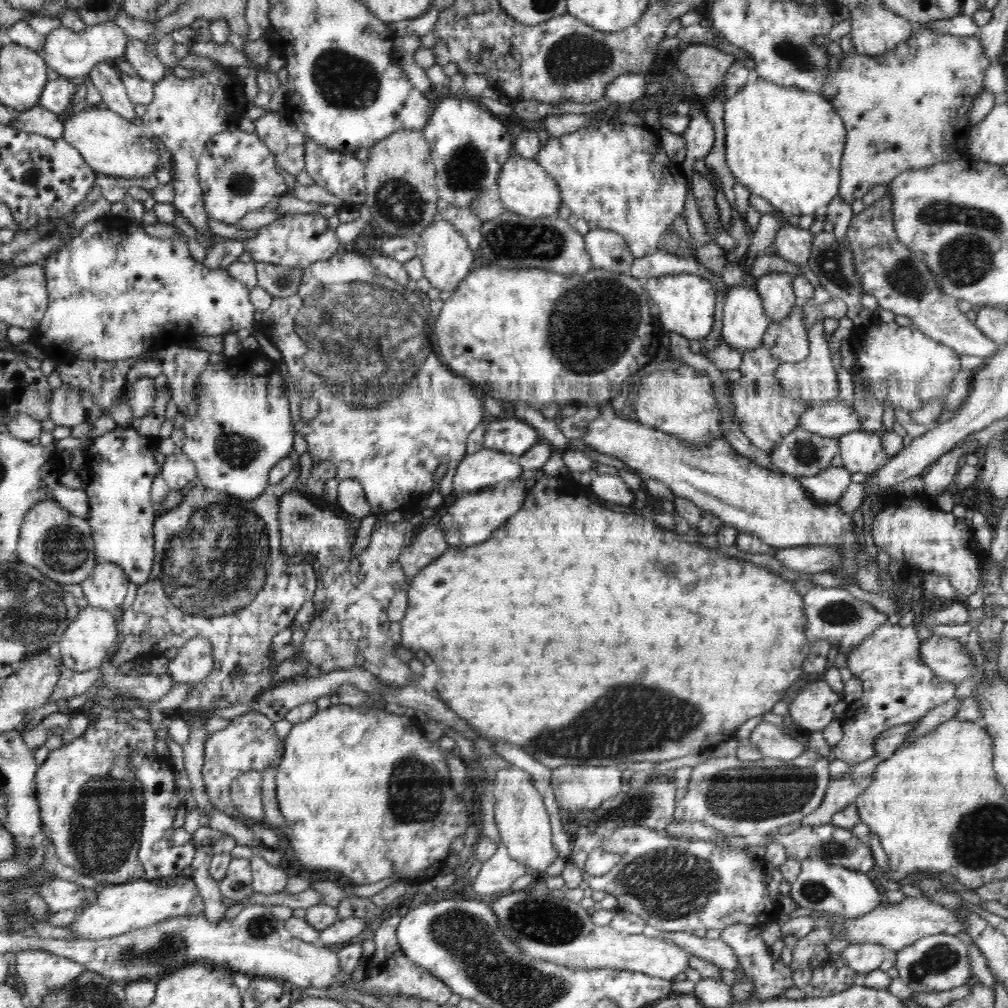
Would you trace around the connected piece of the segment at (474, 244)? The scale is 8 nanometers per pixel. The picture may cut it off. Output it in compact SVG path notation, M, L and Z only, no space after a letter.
M447 205L442 212L438 213L437 218L453 224L456 230L468 241L472 250L479 249L480 243L483 242L483 236L481 235L483 222L474 211L468 207L458 208L454 205Z

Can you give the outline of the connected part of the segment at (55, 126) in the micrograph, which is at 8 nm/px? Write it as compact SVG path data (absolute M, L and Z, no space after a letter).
M38 104L35 107L19 111L17 117L14 116L9 123L7 126L11 128L53 139L60 139L64 134L64 123L60 121L58 115Z

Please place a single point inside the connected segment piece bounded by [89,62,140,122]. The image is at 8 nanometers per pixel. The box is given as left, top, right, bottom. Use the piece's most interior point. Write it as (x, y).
(109, 83)

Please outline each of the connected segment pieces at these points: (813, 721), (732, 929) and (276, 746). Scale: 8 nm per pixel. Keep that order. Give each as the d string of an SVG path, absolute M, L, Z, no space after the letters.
M824 677L817 678L800 690L789 704L792 722L808 734L821 731L834 720L832 709L841 699L841 695L832 690Z
M742 923L733 924L721 930L720 938L736 954L745 976L743 979L751 978L753 980L755 988L751 998L754 1001L778 998L786 989L794 987L791 967L782 965L781 961L776 961L770 955L770 947L766 946L762 939L761 928Z
M256 711L236 716L222 730L210 734L206 737L204 747L205 761L202 766L202 779L204 779L204 790L208 799L212 801L213 808L245 824L253 832L255 840L270 850L280 848L280 834L269 826L244 818L242 813L234 807L230 787L234 778L238 778L240 774L248 770L257 770L262 773L262 770L268 766L277 767L282 760L282 754L284 754L284 739L280 739L280 736L276 734L272 720Z

